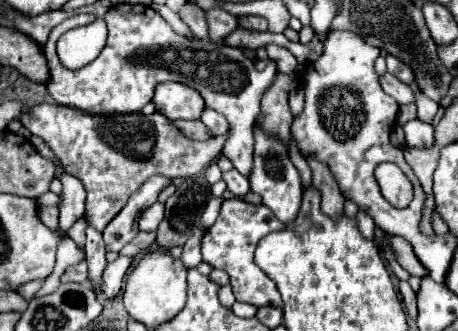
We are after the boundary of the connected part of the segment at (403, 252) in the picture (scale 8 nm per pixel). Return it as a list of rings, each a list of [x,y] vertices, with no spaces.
[[[385,235],[385,245],[389,245],[395,253],[395,259],[397,263],[409,273],[409,275],[415,275],[415,277],[425,277],[427,271],[421,267],[421,263],[417,261],[411,245],[403,239],[403,237],[391,237],[391,235]]]

